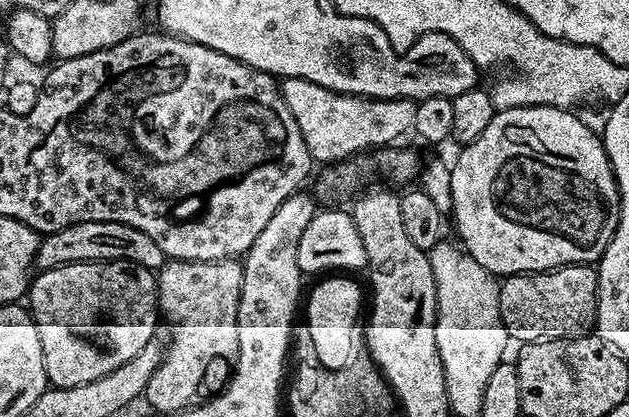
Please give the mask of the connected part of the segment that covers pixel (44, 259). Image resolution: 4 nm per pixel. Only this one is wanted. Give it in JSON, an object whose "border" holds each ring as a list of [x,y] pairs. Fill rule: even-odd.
{"border":[[[90,221],[73,223],[69,227],[61,227],[61,231],[46,234],[35,252],[34,268],[39,271],[56,269],[82,261],[128,261],[158,271],[165,264],[165,254],[152,237],[145,235],[145,231],[137,231],[137,227],[112,221]]]}

